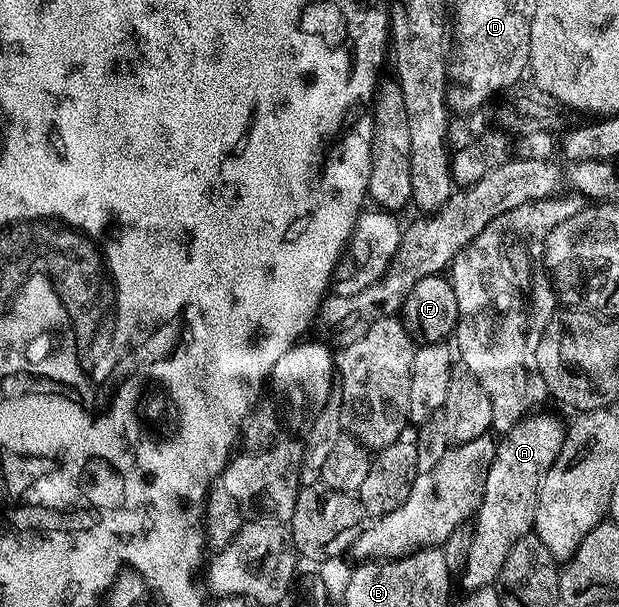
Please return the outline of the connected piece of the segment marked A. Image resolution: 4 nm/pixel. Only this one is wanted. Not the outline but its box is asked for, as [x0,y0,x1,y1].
[462,412,566,589]

